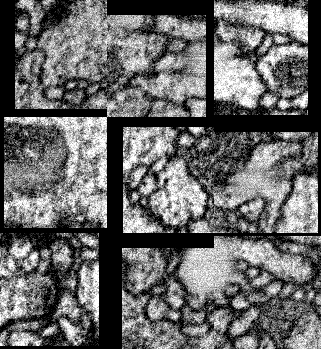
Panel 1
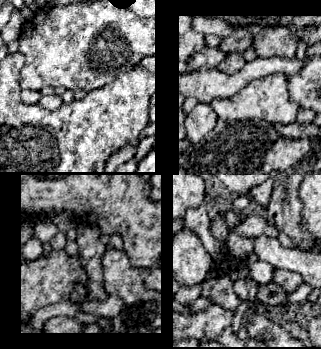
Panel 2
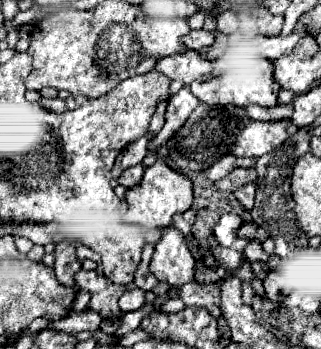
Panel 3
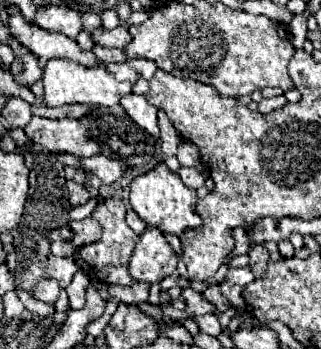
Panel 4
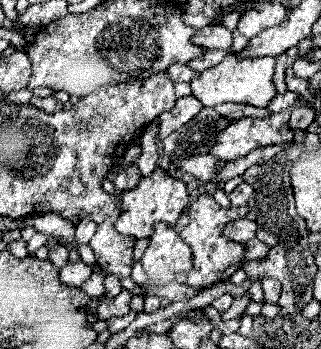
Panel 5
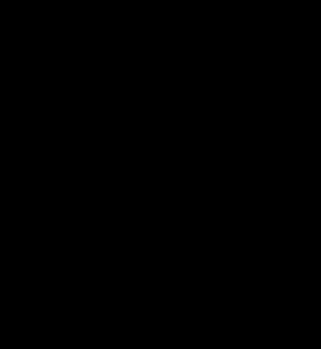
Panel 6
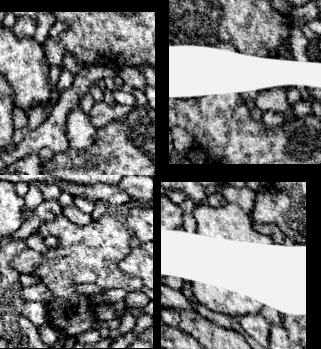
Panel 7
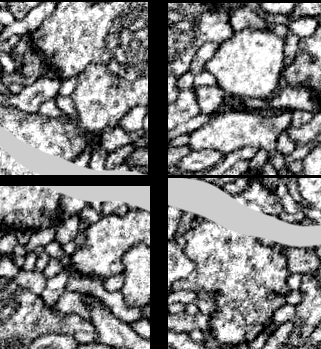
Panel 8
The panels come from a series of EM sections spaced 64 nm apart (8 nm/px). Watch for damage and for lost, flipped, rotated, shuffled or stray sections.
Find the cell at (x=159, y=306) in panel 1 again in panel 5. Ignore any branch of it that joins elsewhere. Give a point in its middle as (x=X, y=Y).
(x=120, y=306)

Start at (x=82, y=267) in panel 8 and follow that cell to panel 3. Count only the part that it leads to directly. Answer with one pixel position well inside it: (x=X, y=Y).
(x=163, y=193)

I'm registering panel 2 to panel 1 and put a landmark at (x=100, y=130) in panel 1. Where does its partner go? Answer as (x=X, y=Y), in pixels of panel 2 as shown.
(x=91, y=132)

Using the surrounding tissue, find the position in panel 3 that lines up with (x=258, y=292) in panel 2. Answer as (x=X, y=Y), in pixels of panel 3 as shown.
(x=246, y=294)

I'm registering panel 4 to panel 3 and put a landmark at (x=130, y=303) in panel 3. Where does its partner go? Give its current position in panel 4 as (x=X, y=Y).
(x=190, y=303)

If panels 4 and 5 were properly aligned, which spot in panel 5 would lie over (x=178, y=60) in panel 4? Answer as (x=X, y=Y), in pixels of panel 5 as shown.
(x=142, y=60)

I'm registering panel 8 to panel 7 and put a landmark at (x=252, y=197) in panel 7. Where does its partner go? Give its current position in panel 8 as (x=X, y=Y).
(x=225, y=17)

